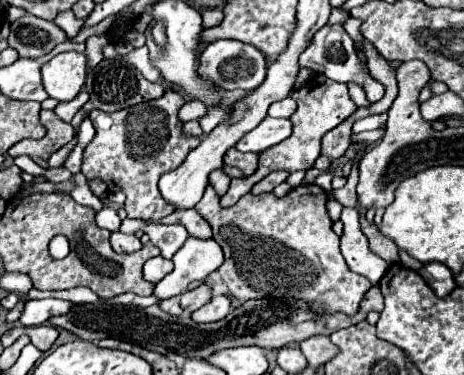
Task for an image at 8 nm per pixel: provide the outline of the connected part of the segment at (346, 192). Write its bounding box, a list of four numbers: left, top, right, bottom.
[335,149,365,207]

